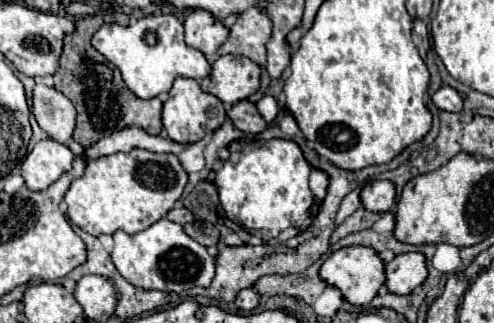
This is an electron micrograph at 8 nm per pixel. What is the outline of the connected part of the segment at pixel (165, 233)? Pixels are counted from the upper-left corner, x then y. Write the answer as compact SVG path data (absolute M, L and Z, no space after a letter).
M161 218L159 222L151 224L147 230L137 234L117 230L113 234L113 240L113 264L119 270L119 274L137 288L183 292L195 286L209 288L215 276L215 258L207 252L207 248L189 238L181 224L175 224L167 218Z

